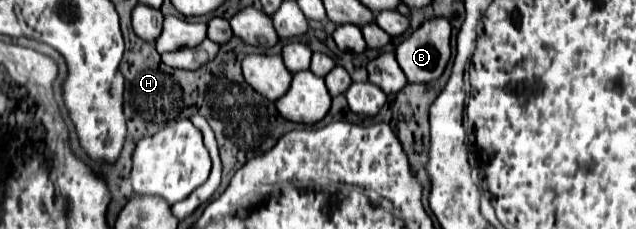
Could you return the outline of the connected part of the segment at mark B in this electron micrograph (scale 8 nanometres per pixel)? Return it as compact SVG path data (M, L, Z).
M431 19L425 21L417 31L413 31L413 35L409 39L405 39L395 55L397 55L397 63L403 69L405 77L409 83L429 83L441 77L441 73L447 67L447 61L451 57L451 25L447 19Z

